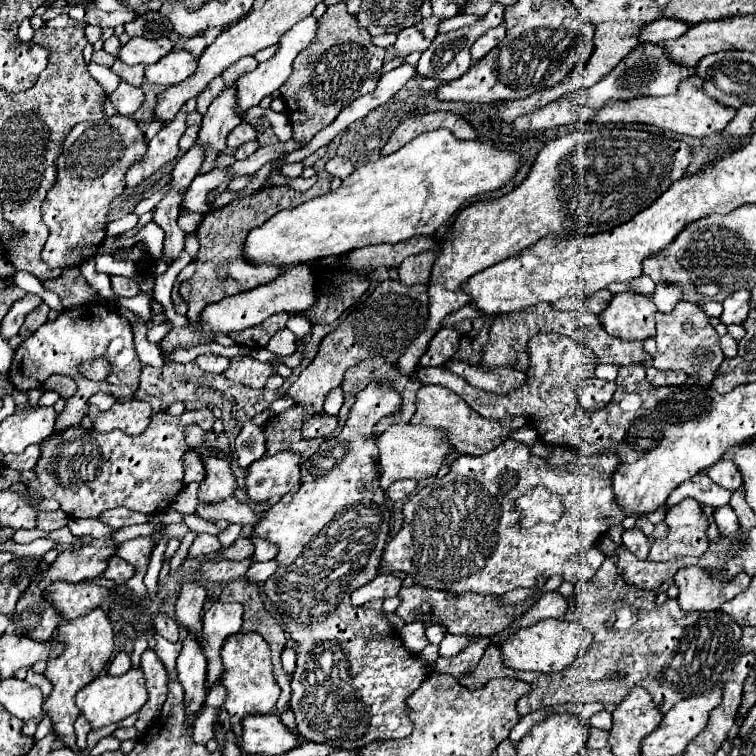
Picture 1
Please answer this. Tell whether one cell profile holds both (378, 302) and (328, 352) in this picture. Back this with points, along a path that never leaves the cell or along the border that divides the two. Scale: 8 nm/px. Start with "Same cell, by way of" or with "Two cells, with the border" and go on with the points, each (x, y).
Same cell, by way of (378, 303), (354, 350)

